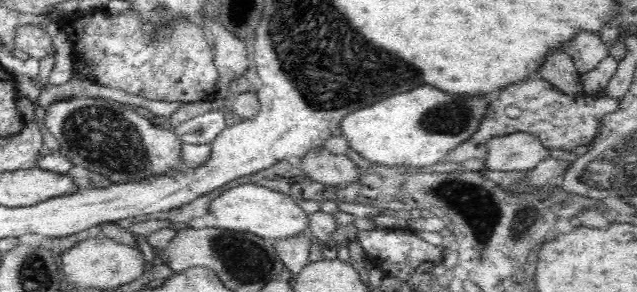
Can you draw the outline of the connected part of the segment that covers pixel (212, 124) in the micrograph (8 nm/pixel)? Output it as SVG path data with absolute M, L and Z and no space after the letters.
M215 102L208 113L185 121L179 125L175 132L184 144L211 144L215 137L226 127L228 112L221 106L221 102Z

